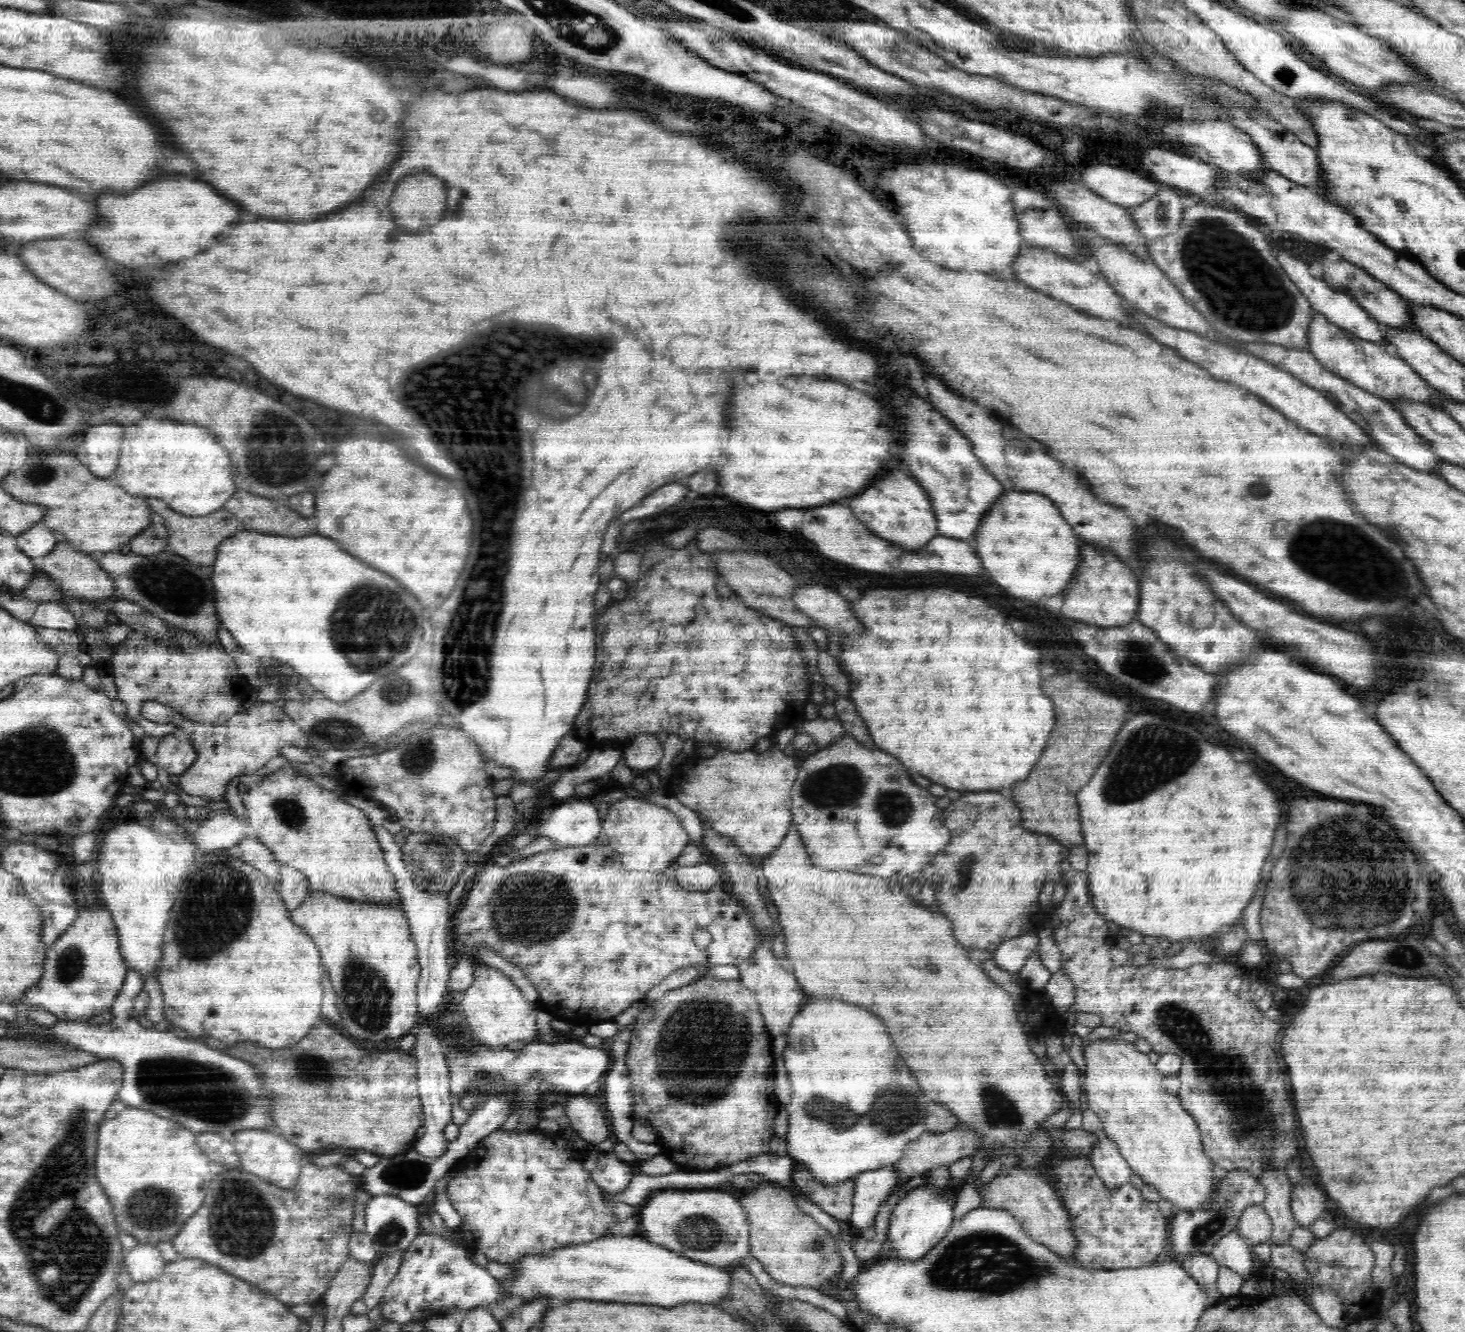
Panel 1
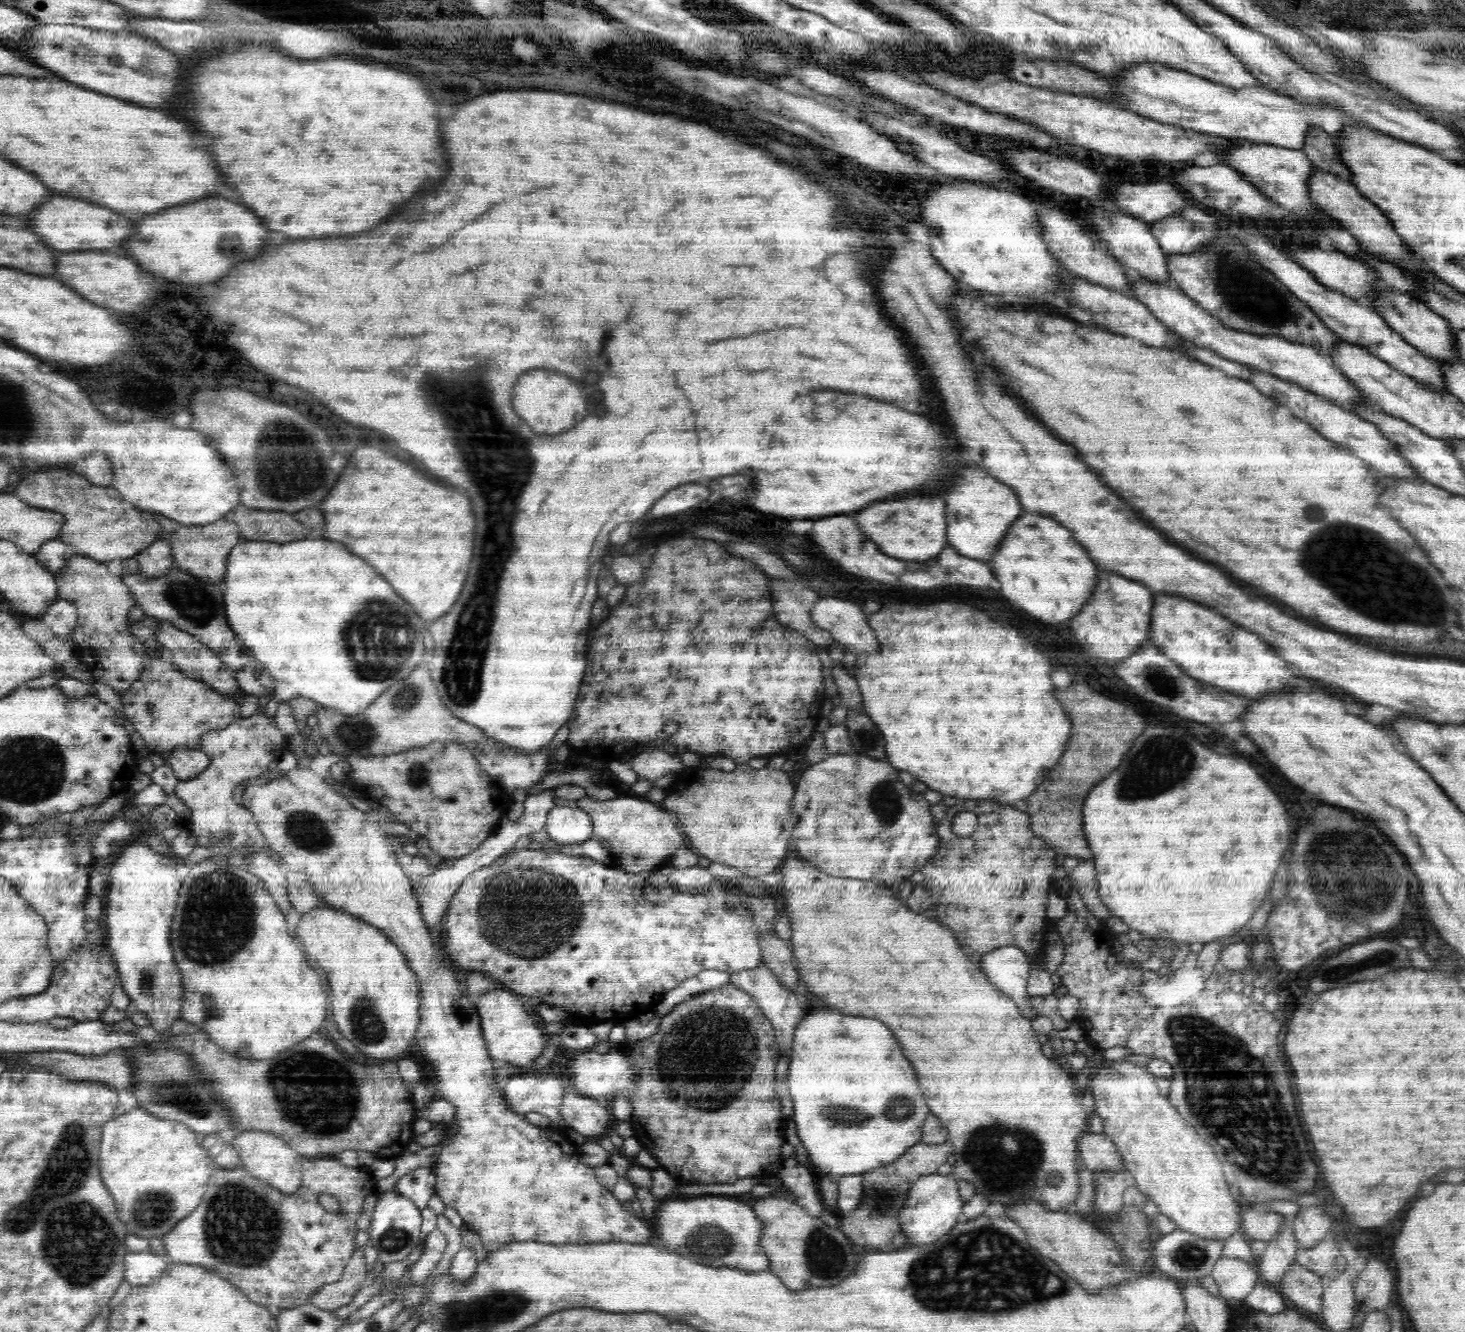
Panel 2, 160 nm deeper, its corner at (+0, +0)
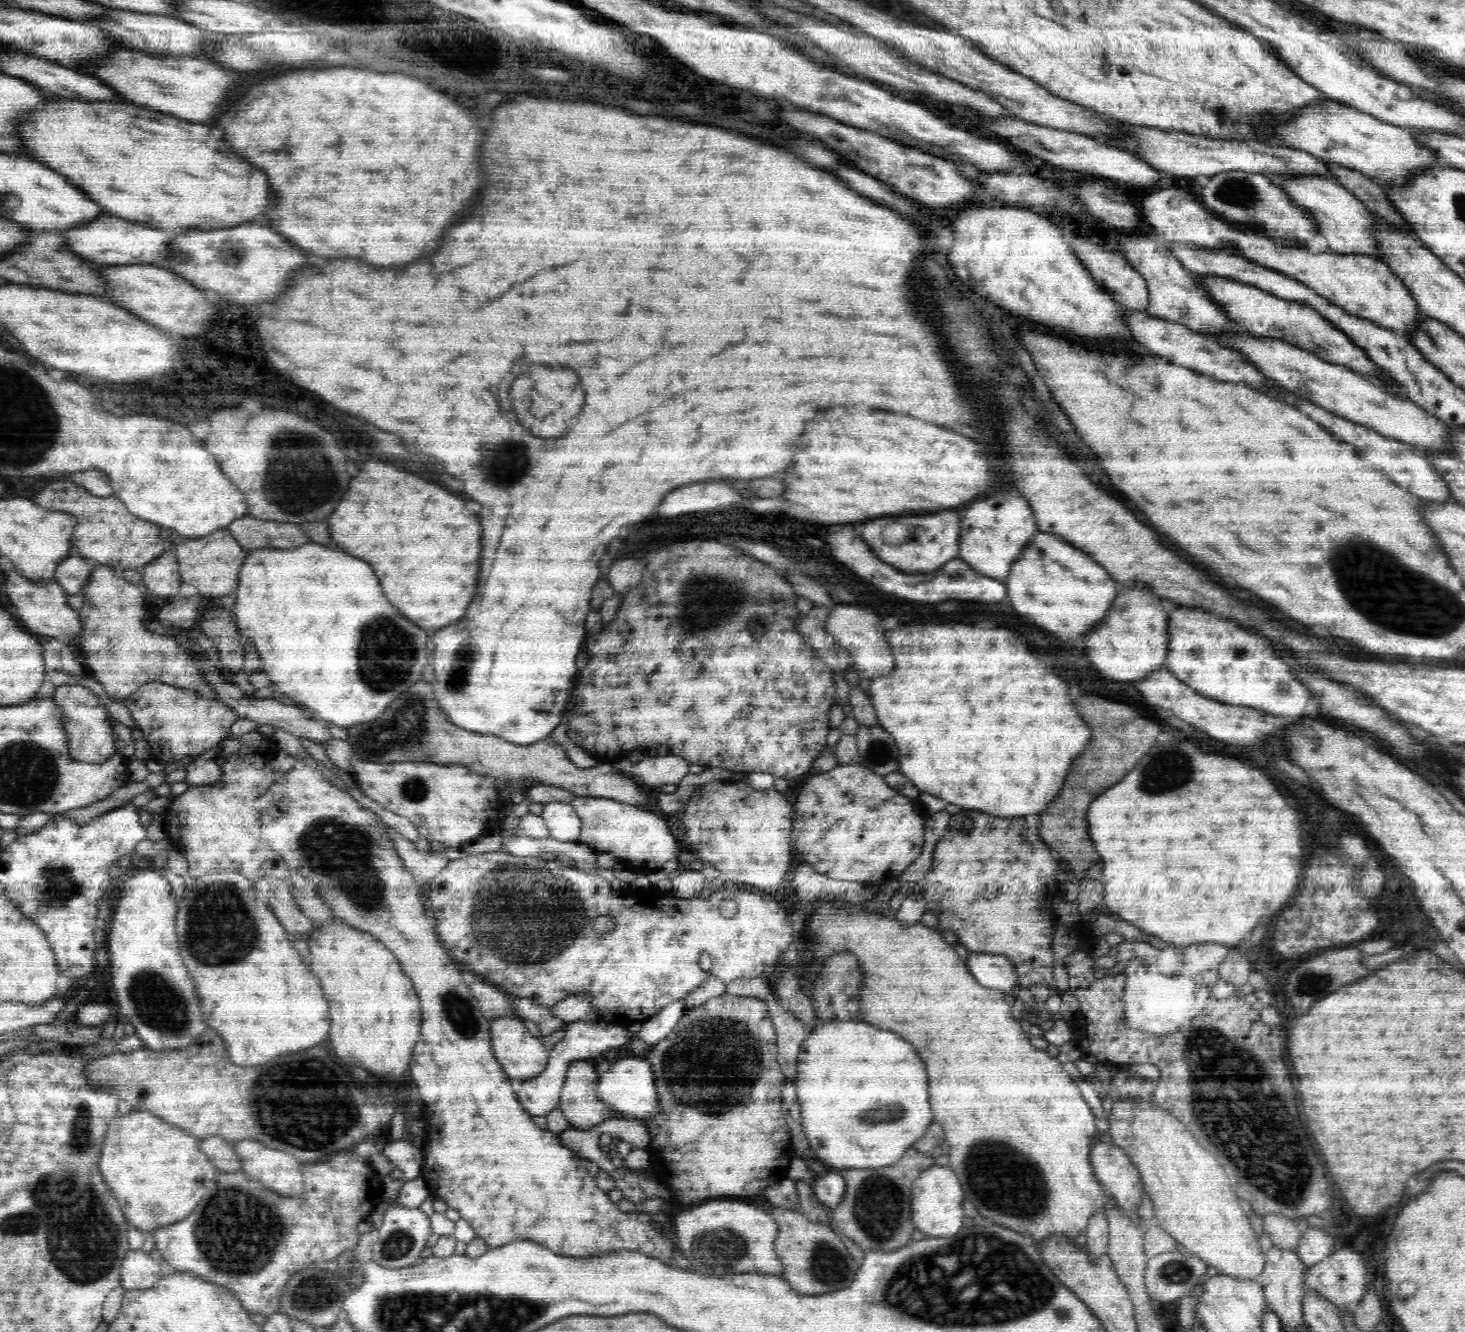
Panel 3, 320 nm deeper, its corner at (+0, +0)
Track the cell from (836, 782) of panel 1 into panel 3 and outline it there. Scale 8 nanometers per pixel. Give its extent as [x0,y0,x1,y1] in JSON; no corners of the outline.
[792,763,926,885]

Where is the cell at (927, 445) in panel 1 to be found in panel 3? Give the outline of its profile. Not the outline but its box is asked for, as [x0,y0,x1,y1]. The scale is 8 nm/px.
[959,494,1038,582]

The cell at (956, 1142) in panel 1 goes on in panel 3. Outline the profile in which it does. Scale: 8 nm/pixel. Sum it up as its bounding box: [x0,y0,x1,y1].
[831,1146,934,1252]

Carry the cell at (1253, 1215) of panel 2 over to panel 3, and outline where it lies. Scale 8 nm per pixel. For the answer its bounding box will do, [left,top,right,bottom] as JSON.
[1263,1214,1301,1251]

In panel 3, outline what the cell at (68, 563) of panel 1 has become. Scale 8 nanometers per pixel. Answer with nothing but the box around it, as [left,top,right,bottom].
[78,564,217,701]

